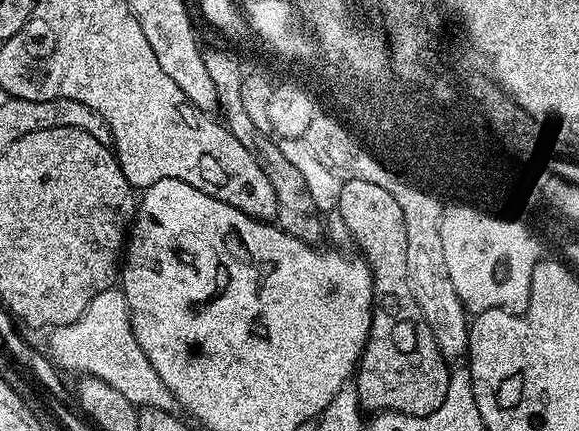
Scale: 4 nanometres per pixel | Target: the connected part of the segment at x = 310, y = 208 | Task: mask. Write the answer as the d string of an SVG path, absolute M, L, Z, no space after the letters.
M209 50L204 52L204 56L207 73L211 73L211 81L215 81L220 114L225 114L223 116L225 126L239 141L239 145L243 145L243 149L247 149L257 158L259 169L263 169L263 173L267 173L267 181L271 181L271 185L275 189L276 226L299 241L310 245L320 244L320 239L325 235L325 227L321 224L323 213L315 205L315 201L307 189L307 181L303 181L299 169L295 169L295 165L291 165L291 161L287 161L287 157L283 157L280 142L276 138L264 135L259 129L255 129L251 117L247 117L247 113L243 109L243 93L241 92L243 70L241 71L240 65L237 64L236 57L228 55L225 51Z

